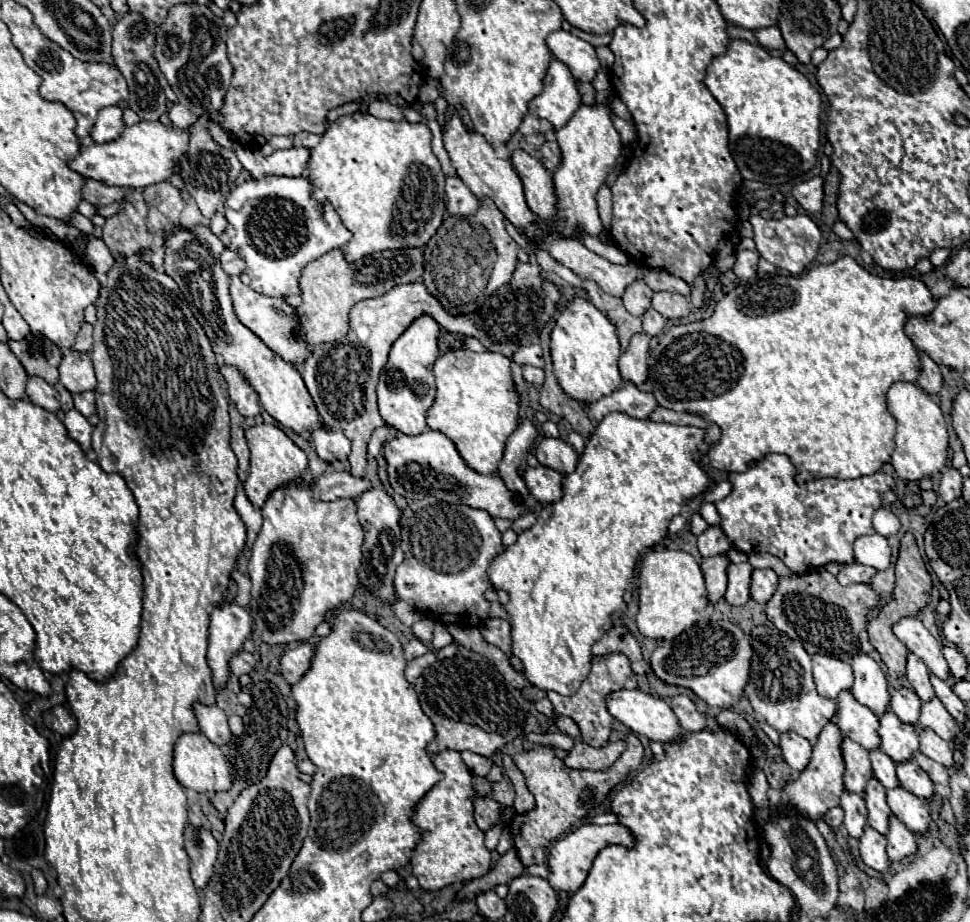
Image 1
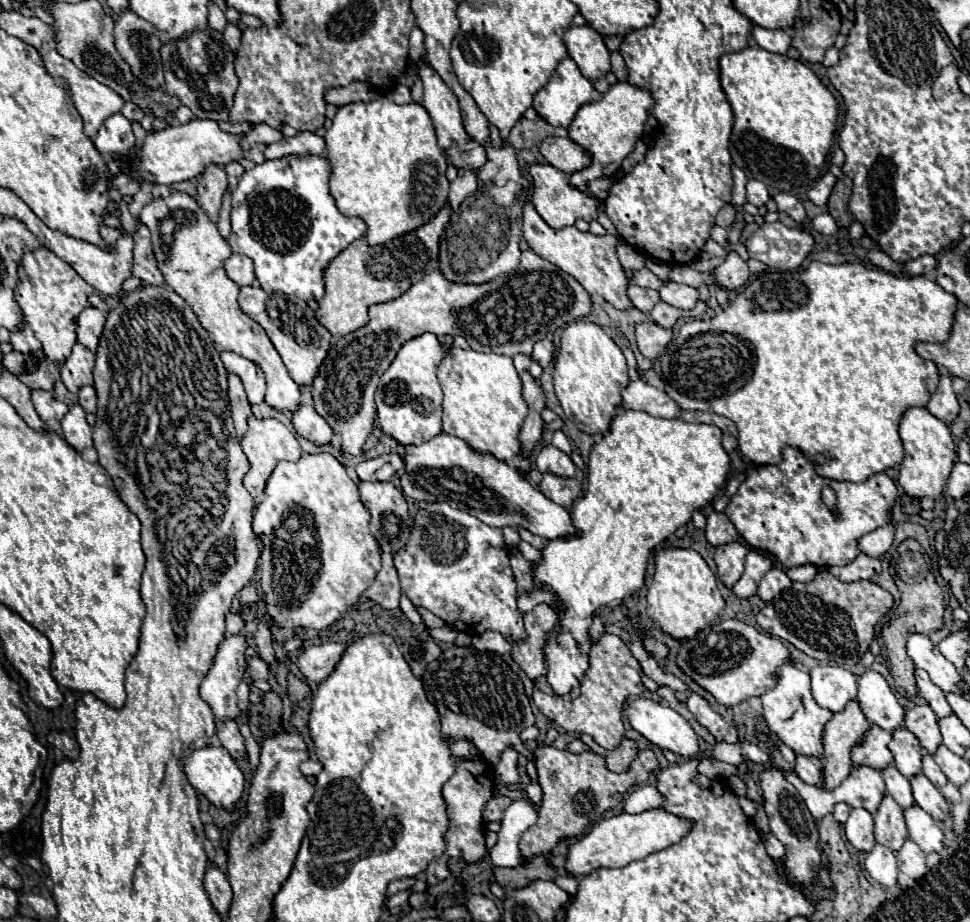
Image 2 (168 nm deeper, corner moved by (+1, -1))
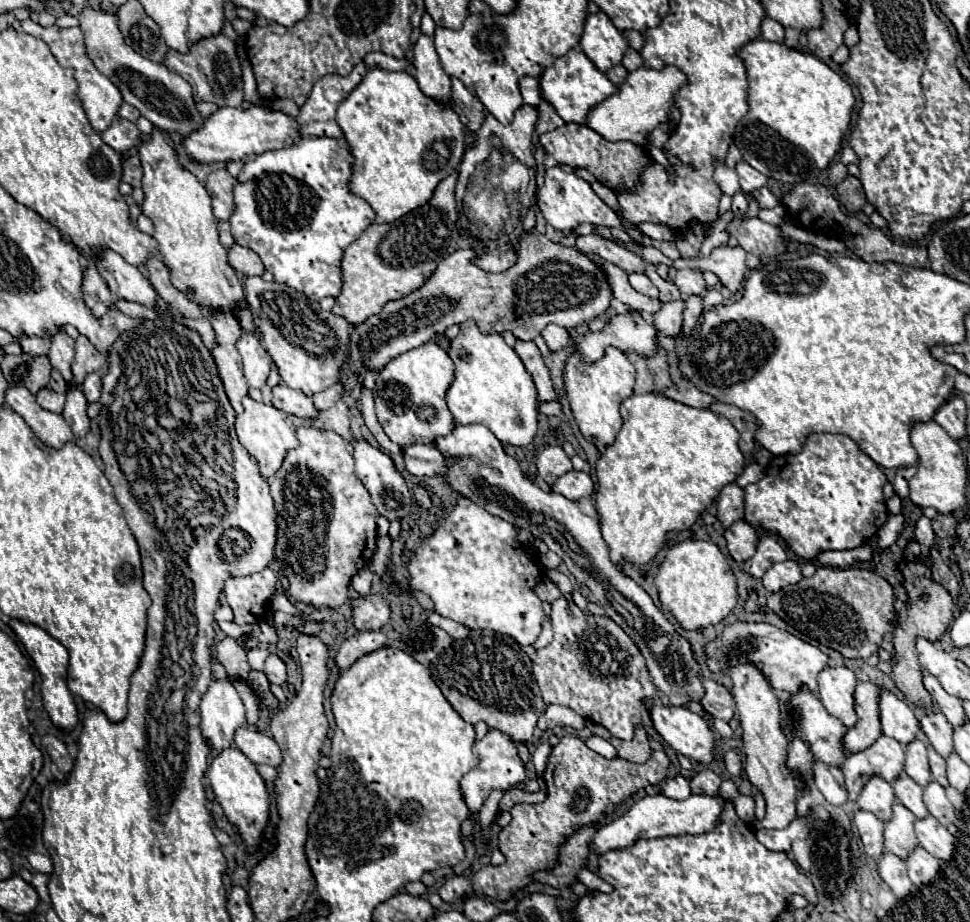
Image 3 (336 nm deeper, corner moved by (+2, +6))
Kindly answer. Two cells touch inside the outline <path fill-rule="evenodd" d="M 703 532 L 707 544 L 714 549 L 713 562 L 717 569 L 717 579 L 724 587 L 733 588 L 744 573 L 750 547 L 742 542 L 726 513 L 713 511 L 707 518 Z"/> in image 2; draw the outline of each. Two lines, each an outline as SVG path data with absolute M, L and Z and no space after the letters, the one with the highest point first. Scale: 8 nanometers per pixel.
M713 511L708 516L703 532L707 544L713 549L717 546L724 546L724 544L733 544L734 541L742 541L726 513L722 512Z
M734 541L733 544L717 546L713 553L713 562L716 565L716 575L724 587L733 588L745 569L745 559L750 547L742 541Z

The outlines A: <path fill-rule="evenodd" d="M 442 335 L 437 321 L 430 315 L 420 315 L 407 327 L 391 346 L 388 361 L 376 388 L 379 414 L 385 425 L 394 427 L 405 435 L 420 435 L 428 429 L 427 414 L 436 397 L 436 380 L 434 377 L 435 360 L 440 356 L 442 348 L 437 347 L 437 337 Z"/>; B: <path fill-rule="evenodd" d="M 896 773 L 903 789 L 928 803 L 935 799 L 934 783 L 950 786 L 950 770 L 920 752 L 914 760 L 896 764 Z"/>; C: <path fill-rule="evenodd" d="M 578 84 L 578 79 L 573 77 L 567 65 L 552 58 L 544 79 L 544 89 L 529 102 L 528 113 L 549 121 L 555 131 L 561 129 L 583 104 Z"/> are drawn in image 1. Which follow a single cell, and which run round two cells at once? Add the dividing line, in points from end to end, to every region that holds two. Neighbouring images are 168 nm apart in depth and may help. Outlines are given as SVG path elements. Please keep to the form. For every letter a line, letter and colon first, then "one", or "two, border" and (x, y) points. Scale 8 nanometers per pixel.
A: one
B: two, border (914, 759), (923, 771), (933, 783)
C: one

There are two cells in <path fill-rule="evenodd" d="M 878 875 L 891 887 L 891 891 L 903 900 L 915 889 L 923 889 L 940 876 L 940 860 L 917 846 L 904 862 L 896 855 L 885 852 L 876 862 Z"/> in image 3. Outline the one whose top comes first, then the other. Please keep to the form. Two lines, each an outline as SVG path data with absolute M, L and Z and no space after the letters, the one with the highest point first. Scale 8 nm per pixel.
M917 846L905 861L907 872L915 889L923 889L924 886L932 884L940 876L940 860L930 855L921 846Z
M885 852L876 862L876 866L878 875L891 887L891 891L899 899L903 900L915 891L914 883L908 875L905 862L896 855Z

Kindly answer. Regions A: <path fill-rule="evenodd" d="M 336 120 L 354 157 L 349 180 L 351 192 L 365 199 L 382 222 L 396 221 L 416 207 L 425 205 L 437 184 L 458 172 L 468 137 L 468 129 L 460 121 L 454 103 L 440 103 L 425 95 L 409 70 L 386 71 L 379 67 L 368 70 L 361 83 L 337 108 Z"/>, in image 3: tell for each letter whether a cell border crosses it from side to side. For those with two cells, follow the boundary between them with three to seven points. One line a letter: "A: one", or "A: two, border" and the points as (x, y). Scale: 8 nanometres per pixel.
A: one

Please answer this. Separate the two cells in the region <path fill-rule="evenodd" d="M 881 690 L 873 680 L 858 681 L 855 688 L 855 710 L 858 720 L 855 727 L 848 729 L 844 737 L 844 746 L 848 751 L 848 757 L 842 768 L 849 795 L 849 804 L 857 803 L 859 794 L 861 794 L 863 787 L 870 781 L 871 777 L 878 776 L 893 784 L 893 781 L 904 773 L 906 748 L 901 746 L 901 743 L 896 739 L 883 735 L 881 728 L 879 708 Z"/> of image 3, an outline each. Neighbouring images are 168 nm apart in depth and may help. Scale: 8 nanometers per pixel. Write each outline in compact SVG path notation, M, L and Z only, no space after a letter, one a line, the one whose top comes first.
M873 680L857 682L854 699L858 720L844 737L848 754L867 749L883 735L879 708L881 690Z
M881 735L873 745L848 754L842 773L848 791L849 804L857 803L858 796L871 777L881 777L893 784L904 773L906 748L899 741Z

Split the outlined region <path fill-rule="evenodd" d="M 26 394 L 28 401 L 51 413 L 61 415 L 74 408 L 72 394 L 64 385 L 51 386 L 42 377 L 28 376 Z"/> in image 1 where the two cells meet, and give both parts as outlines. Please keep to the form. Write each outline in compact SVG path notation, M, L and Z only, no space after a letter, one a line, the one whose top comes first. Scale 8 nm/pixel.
M28 376L26 394L28 401L38 407L61 415L61 402L55 386L49 385L42 377Z
M57 382L55 386L55 390L57 390L59 394L59 402L61 402L61 414L67 413L67 411L71 411L74 408L74 399L72 394L65 389L64 385Z

